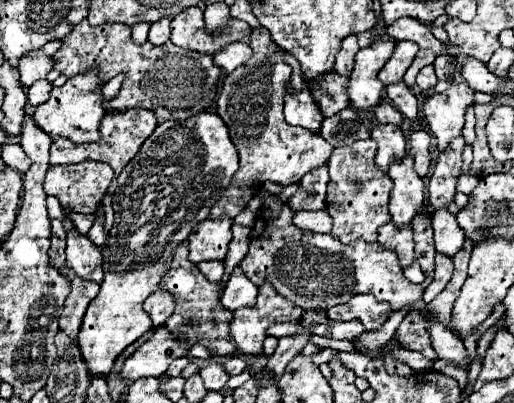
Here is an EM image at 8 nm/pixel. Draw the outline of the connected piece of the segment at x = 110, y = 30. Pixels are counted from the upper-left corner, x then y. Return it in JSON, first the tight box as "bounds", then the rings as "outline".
{"bounds":[53,20,221,124],"outline":[[[81,20],[61,40],[61,48],[53,54],[53,62],[55,70],[67,78],[87,68],[97,68],[103,84],[123,72],[125,82],[119,94],[107,102],[107,108],[147,108],[157,114],[159,124],[165,120],[185,120],[207,110],[217,96],[217,82],[221,76],[221,68],[213,62],[213,56],[177,48],[173,42],[165,42],[163,46],[145,42],[139,46],[131,40],[131,28],[127,24],[91,26],[87,20]]]}

